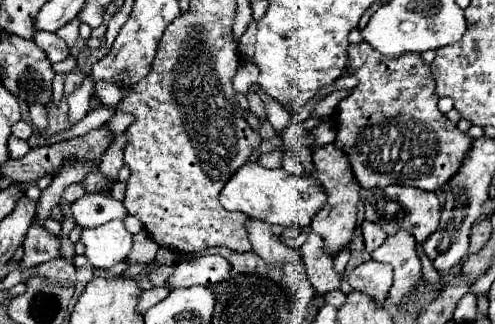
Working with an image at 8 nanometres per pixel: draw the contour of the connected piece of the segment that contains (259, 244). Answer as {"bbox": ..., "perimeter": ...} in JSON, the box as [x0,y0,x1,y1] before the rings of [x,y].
{"bbox":[246,217,302,265],"perimeter":[[[248,217],[246,219],[246,231],[248,231],[248,237],[250,237],[252,249],[262,259],[266,259],[268,263],[280,265],[280,263],[294,263],[294,261],[302,259],[300,251],[290,249],[290,247],[286,247],[278,241],[278,237],[270,231],[268,223],[254,219],[254,217]]]}

